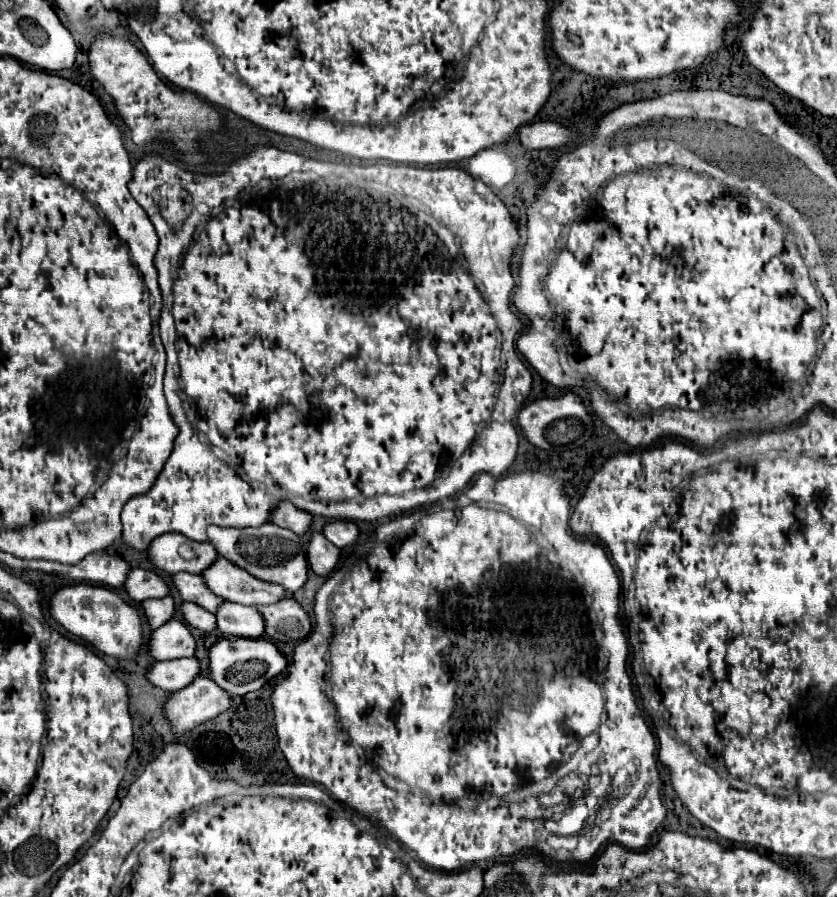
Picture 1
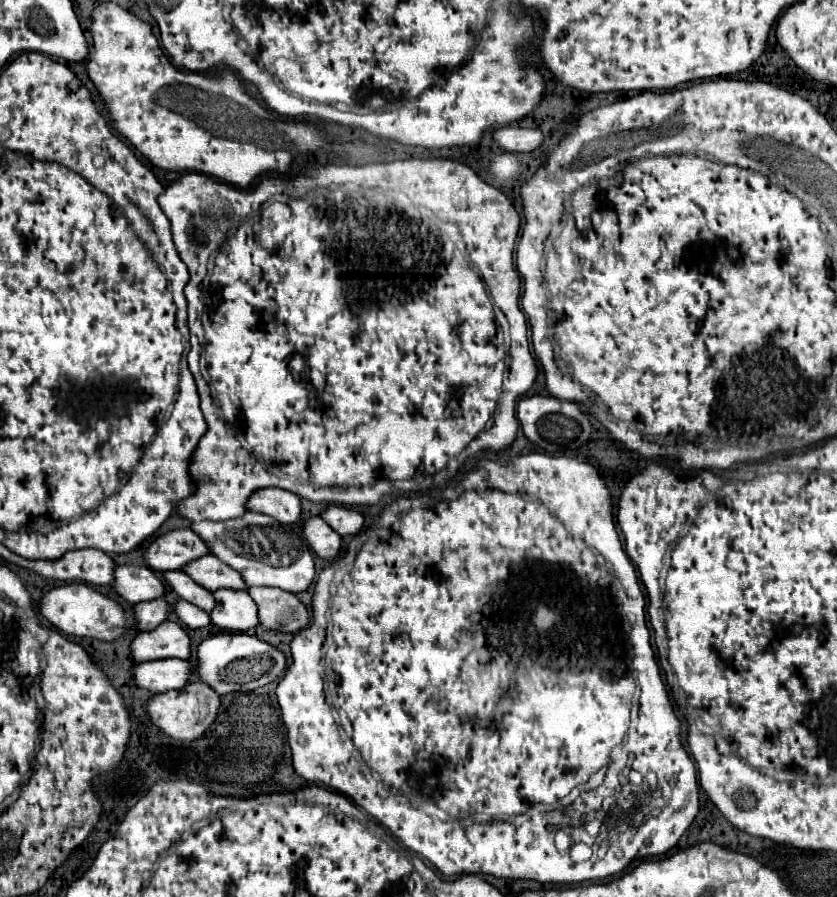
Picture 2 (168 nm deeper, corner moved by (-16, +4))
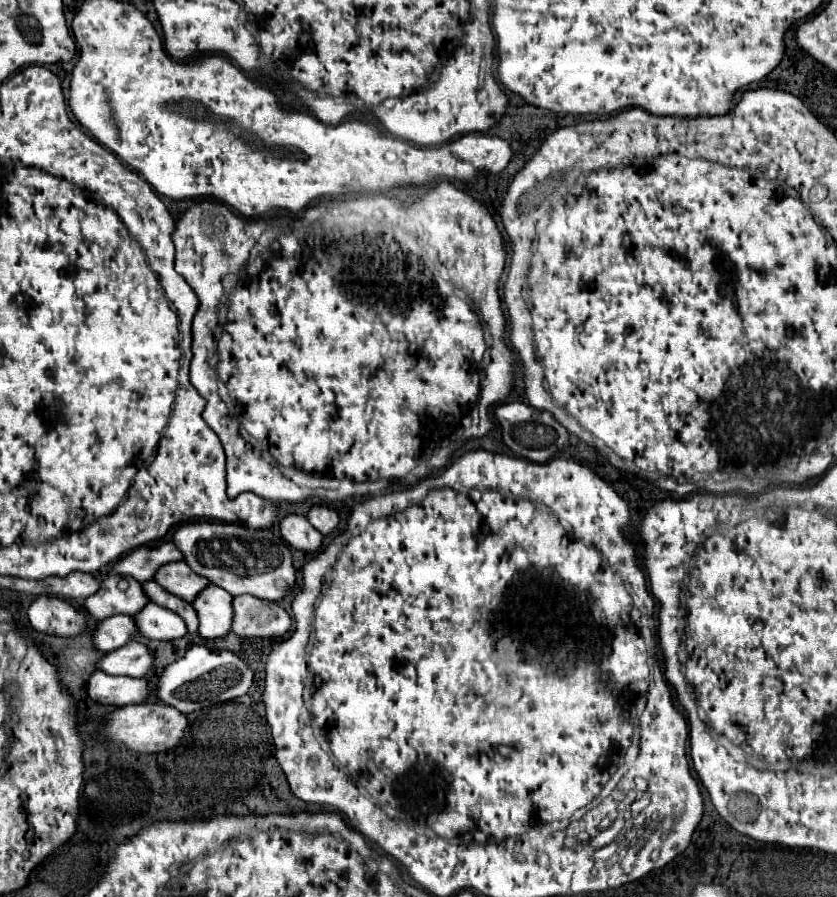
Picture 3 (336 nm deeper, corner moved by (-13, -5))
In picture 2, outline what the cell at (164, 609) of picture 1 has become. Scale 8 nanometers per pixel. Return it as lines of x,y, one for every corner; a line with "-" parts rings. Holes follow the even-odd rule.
156,598
150,602
140,602
134,606
138,628
140,630
152,630
158,628
170,614
170,606
164,598

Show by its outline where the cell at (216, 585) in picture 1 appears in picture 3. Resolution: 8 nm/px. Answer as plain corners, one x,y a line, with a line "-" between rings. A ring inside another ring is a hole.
173,561
173,563
165,563
161,565
161,569
157,569
153,581
157,581
165,591
173,593
175,597
181,597
183,601
193,601
193,597
197,597
197,593
201,589
205,589
209,585
209,581
197,573
193,573
189,569
189,565
185,565
185,561

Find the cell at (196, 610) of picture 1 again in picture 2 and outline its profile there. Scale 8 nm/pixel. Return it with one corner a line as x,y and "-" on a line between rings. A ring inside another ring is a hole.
180,600
176,604
176,614
180,616
180,620
188,626
188,628
204,628
212,624
212,618
208,616
208,612
196,608
194,604
188,604
184,600

